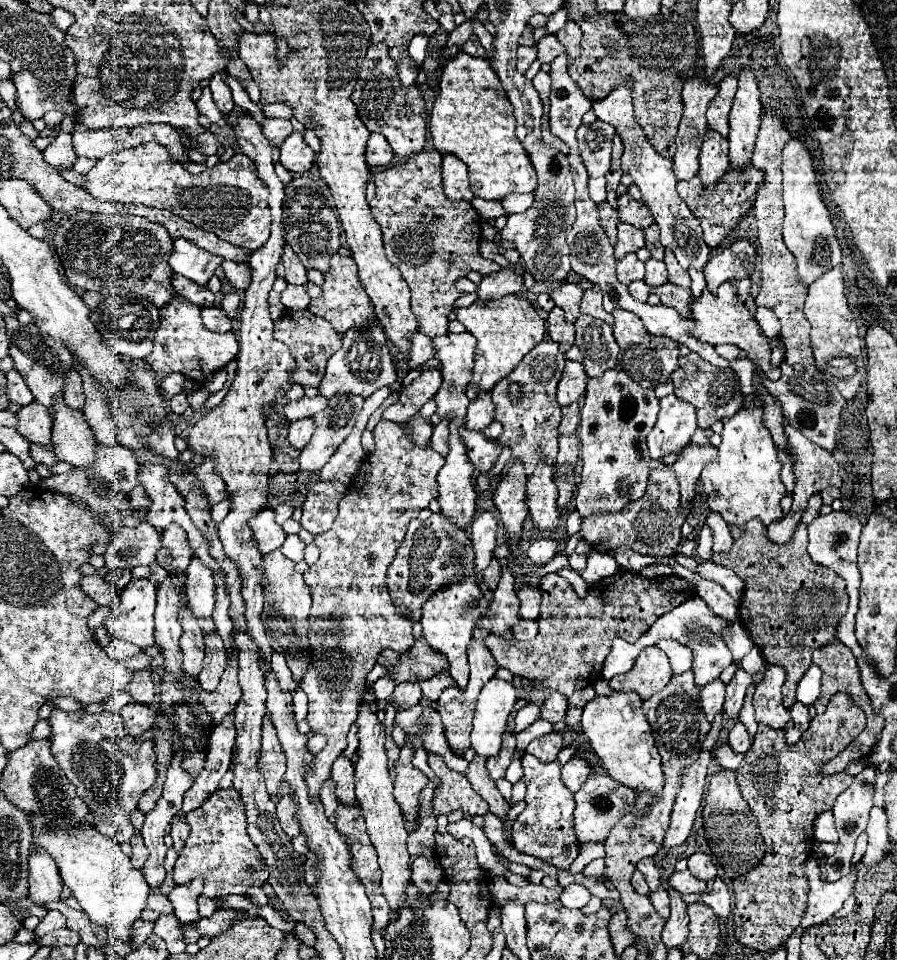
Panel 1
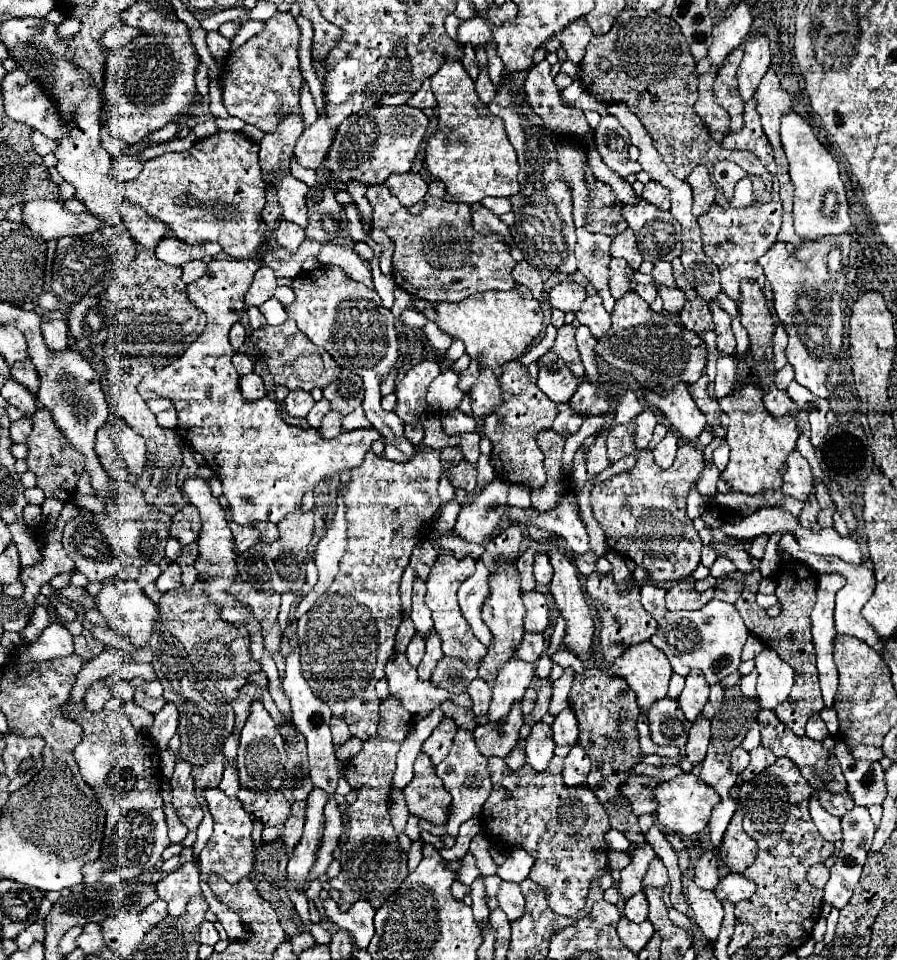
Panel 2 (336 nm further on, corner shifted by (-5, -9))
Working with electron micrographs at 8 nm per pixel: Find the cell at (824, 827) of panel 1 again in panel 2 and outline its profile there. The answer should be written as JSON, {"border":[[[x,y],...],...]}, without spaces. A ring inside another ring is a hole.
{"border":[[[813,795],[811,801],[809,801],[809,813],[811,813],[811,819],[813,823],[817,825],[819,833],[827,839],[827,841],[839,841],[841,839],[841,825],[839,825],[839,817],[827,813],[821,805],[819,805],[819,797]]]}

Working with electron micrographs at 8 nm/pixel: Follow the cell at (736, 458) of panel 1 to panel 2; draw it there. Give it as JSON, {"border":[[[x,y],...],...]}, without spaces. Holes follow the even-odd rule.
{"border":[[[741,385],[731,393],[731,397],[719,399],[721,411],[729,417],[729,429],[725,441],[731,447],[731,461],[721,477],[731,485],[731,489],[755,495],[761,489],[779,489],[783,485],[781,465],[787,455],[795,449],[799,437],[793,417],[771,417],[761,401],[761,389],[755,385]]]}

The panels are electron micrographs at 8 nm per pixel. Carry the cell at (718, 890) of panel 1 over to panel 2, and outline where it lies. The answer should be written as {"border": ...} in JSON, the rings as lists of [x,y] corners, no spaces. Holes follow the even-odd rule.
{"border":[[[693,881],[687,885],[687,903],[689,909],[693,911],[693,919],[699,925],[699,929],[703,931],[703,935],[709,941],[715,941],[715,937],[719,935],[719,927],[723,921],[723,905],[721,901],[715,897],[715,891],[705,891],[699,889]]]}

